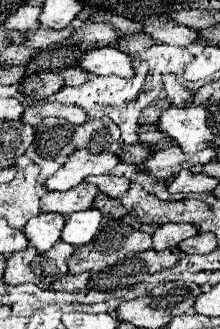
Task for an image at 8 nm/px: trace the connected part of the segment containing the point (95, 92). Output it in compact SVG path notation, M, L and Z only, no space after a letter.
M152 49L136 53L134 55L134 77L132 79L120 79L120 77L90 77L86 83L80 87L64 87L60 89L52 99L64 105L78 105L84 109L84 113L90 119L96 117L110 117L122 131L120 145L126 143L138 143L138 115L140 111L156 101L158 95L152 95Z

